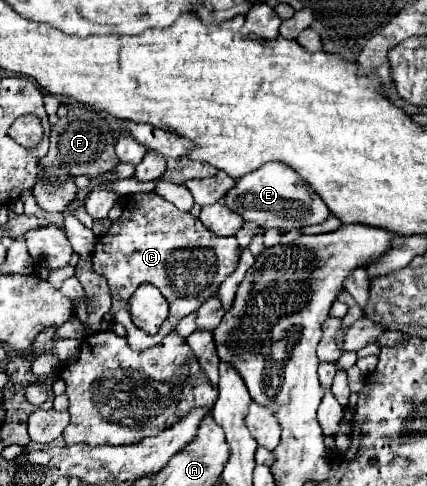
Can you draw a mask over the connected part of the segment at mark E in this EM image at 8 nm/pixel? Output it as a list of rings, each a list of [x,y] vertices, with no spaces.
[[[266,163],[256,171],[246,173],[236,181],[236,185],[224,195],[222,203],[244,217],[244,221],[252,221],[262,229],[280,227],[280,229],[296,229],[306,225],[324,223],[330,217],[330,209],[324,201],[314,193],[314,189],[304,183],[290,167],[282,163]]]

